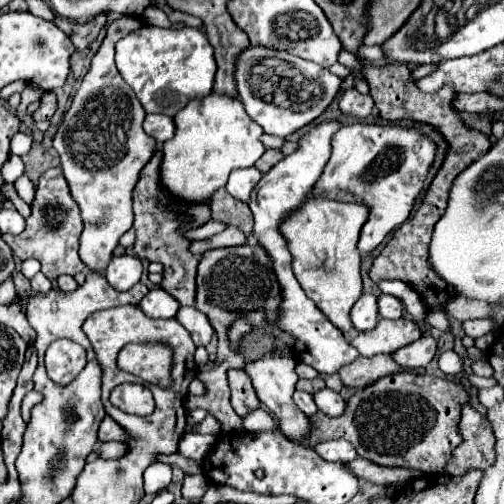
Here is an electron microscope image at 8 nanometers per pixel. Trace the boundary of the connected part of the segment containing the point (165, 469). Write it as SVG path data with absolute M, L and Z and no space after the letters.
M153 463L145 469L145 493L155 495L169 487L171 483L171 465L169 463Z

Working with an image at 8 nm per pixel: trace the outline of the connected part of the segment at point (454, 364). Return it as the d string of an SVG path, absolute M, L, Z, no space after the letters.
M445 351L439 357L439 369L445 375L457 375L463 369L463 361L461 361L461 357L455 351Z

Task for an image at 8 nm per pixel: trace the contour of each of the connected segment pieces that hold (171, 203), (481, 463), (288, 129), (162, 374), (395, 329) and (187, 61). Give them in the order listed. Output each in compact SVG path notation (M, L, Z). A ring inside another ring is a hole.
M157 151L153 155L153 159L141 171L139 183L133 191L133 211L135 211L133 227L137 231L135 251L141 259L163 263L161 287L167 293L171 293L181 305L193 305L193 301L195 301L195 273L197 273L199 257L191 257L191 253L187 249L189 241L183 239L183 233L187 229L207 223L211 217L211 211L209 211L209 205L185 205L185 203L175 201L169 193L165 193L159 183L159 165L161 165L161 153Z
M465 403L461 429L465 433L465 443L461 443L459 451L455 451L455 459L451 459L447 473L463 475L471 467L489 469L495 463L495 437L489 421Z
M249 47L243 51L237 61L235 77L239 99L243 101L247 115L261 125L265 133L277 137L287 137L313 123L333 103L343 85L343 79L325 67L317 67L287 51L265 47Z
M145 343L145 345L125 345L119 353L119 367L127 373L141 377L145 383L171 387L173 369L173 349L165 343Z
M379 319L371 331L353 335L351 345L363 357L373 357L377 353L395 353L397 349L413 343L417 337L421 337L421 329L411 319Z
M139 27L117 43L115 61L121 77L135 91L147 113L167 113L173 117L191 99L209 95L213 87L213 47L199 29Z

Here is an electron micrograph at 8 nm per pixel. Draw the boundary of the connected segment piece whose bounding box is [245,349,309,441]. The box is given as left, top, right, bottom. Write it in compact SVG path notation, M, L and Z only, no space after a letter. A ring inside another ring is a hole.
M273 349L269 355L263 355L261 359L247 363L245 373L251 377L261 403L279 419L279 427L281 427L283 435L291 441L301 441L309 431L309 419L297 409L297 405L291 399L291 395L295 391L295 383L299 379L295 373L295 365L297 365L297 361L291 355L285 355L283 351Z

